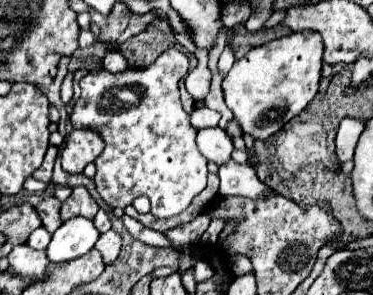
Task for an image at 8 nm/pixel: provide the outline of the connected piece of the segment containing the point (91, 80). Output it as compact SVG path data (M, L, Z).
M167 49L161 57L147 69L129 69L123 73L109 73L105 69L91 71L81 79L81 97L73 105L71 123L75 129L95 129L103 135L105 149L95 159L97 173L95 185L99 195L109 207L125 209L133 199L145 195L151 199L151 213L155 217L175 217L189 207L193 197L205 189L207 159L199 153L195 145L197 129L189 123L189 113L185 113L179 99L179 81L187 75L189 59L177 49Z

